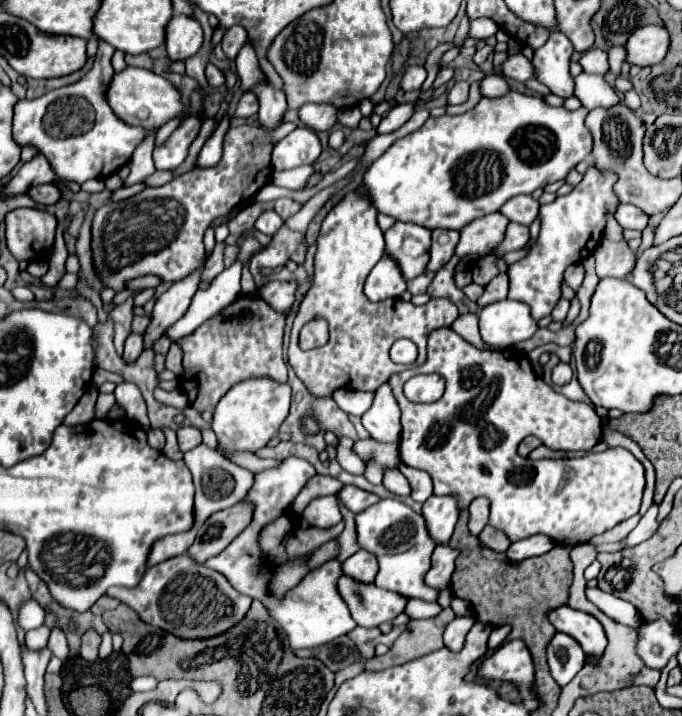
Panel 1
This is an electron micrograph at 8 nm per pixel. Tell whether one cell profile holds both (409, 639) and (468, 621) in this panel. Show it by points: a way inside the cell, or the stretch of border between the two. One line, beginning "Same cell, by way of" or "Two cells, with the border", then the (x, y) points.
Two cells, with the border (444, 647), (443, 631), (446, 629), (446, 626), (452, 620), (454, 620), (454, 618), (457, 617)

